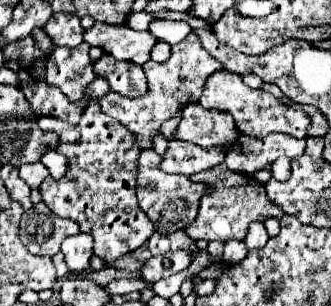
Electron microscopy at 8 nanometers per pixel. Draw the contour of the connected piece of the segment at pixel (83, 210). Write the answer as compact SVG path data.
M95 76L95 80L87 84L83 94L87 106L83 108L79 124L61 122L55 118L37 118L39 128L59 136L55 152L65 154L69 160L63 178L55 180L53 176L47 176L39 186L43 202L55 216L75 220L81 232L91 234L95 238L95 254L105 264L113 264L123 254L143 246L155 232L155 226L151 226L151 220L147 214L143 214L135 198L137 158L141 154L135 134L131 134L115 118L103 114L99 108L99 98L103 98L109 90L109 82L103 76Z

